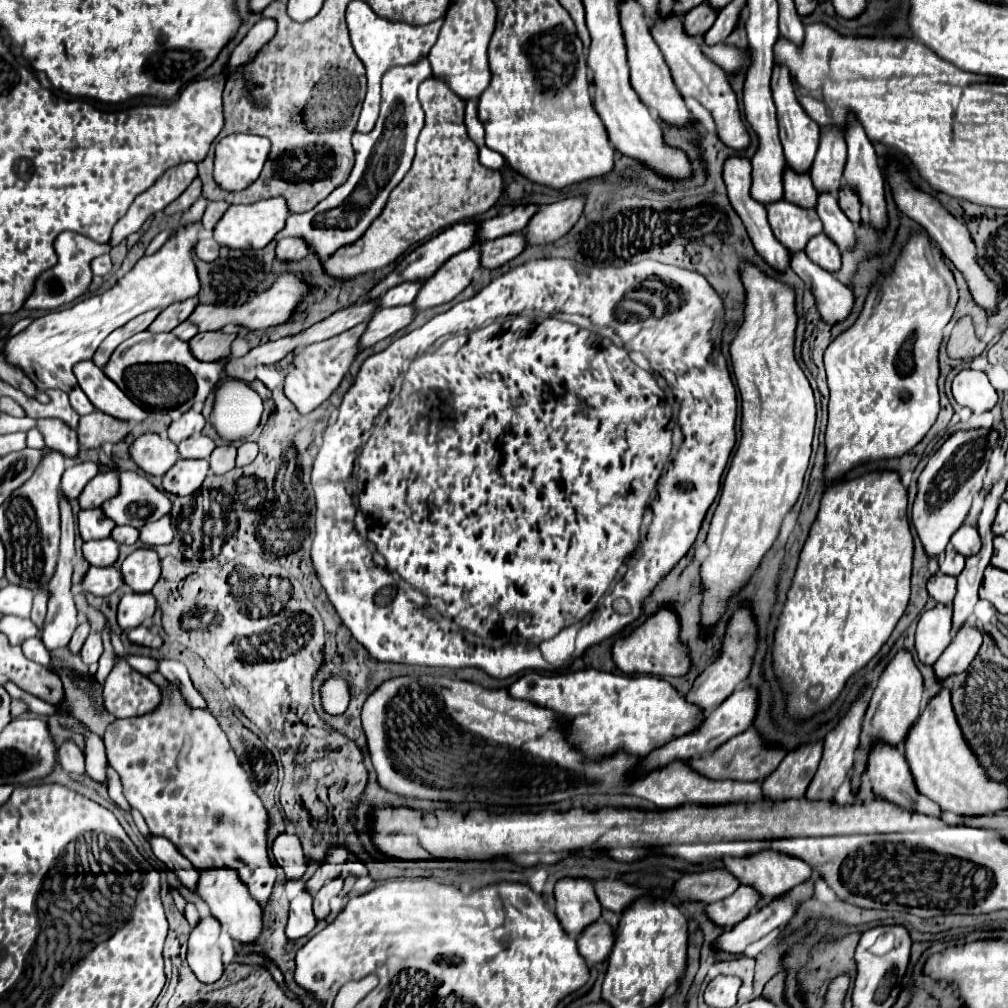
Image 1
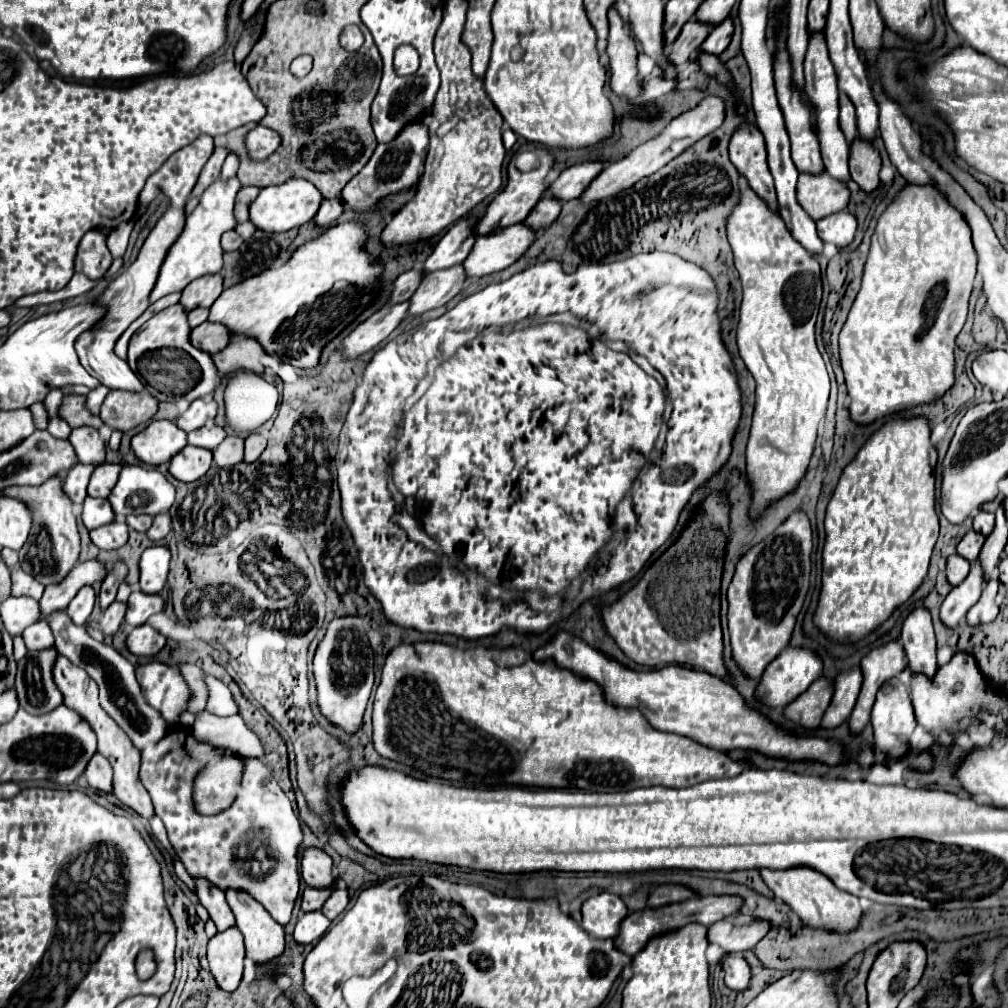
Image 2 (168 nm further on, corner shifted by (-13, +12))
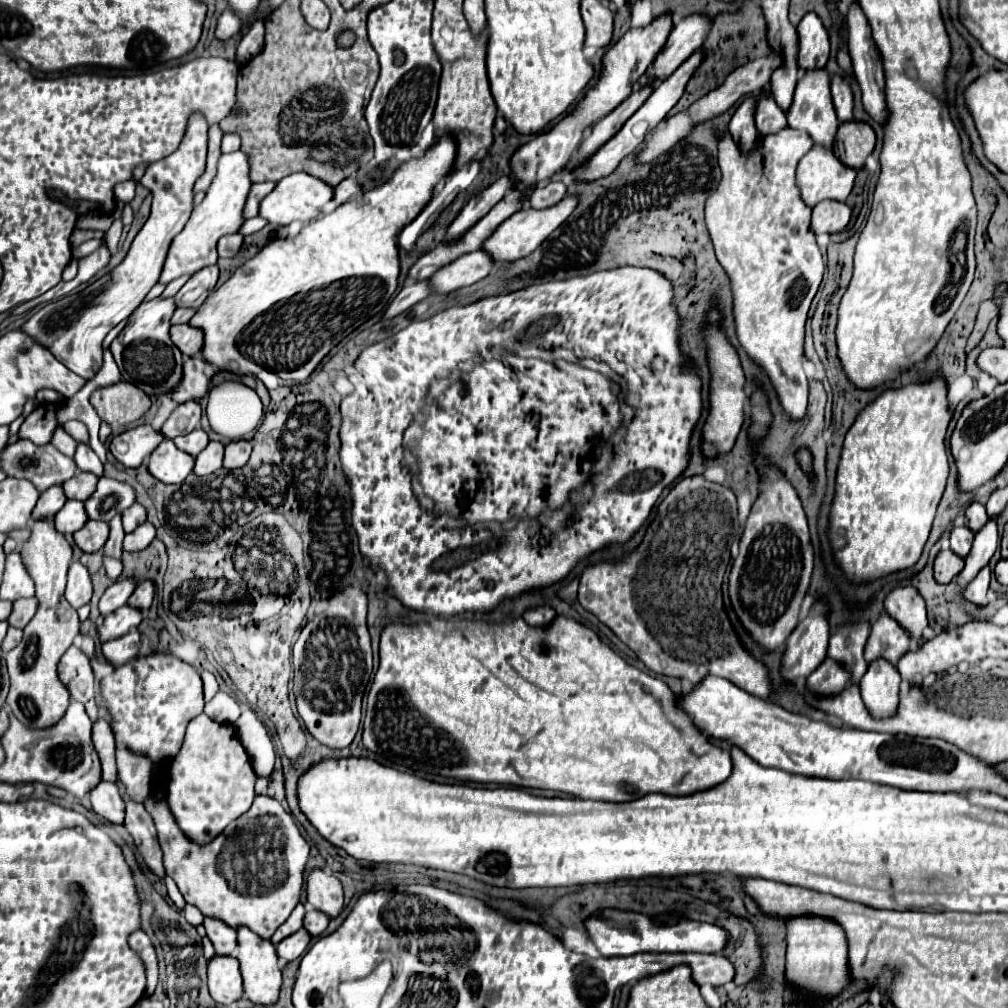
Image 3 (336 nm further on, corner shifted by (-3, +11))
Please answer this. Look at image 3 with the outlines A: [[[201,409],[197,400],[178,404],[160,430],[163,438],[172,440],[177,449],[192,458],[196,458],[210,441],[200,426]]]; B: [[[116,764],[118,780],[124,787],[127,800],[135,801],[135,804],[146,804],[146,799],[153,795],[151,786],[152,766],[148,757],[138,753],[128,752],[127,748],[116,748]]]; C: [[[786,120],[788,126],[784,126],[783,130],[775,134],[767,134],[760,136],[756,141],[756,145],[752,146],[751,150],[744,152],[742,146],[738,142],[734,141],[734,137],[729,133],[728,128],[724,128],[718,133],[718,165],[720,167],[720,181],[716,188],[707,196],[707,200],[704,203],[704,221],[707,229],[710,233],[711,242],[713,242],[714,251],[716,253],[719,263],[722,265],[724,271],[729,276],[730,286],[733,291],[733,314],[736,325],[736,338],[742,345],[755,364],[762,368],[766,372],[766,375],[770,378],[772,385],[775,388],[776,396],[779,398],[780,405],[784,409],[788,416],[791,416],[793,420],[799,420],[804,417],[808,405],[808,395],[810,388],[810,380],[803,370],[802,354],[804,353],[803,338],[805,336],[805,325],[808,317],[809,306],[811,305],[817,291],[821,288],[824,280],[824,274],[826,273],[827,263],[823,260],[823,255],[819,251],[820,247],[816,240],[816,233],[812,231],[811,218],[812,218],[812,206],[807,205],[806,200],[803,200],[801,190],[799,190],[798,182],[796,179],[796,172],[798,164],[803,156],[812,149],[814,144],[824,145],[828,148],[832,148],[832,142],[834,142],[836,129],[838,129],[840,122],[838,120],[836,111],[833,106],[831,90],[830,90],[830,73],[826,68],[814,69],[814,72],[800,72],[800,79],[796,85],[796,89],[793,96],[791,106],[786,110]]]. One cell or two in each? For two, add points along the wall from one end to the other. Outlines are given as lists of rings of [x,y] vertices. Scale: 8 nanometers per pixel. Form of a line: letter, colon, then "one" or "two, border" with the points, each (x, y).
A: two, border (200, 427), (185, 434), (171, 439)
B: one
C: two, border (788, 126), (804, 129), (810, 134), (814, 143)

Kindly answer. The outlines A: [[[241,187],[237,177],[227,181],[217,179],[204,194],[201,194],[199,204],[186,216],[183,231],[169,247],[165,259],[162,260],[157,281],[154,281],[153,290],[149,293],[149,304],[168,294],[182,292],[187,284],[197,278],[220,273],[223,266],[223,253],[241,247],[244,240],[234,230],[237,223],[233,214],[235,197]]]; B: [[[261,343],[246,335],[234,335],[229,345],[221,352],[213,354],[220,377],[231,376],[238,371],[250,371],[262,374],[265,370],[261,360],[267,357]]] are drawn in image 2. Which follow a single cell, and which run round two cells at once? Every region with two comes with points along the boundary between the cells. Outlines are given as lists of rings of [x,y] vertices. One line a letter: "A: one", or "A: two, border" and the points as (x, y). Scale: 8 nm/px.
A: two, border (233, 229), (227, 230), (219, 238), (221, 248), (224, 251)
B: one

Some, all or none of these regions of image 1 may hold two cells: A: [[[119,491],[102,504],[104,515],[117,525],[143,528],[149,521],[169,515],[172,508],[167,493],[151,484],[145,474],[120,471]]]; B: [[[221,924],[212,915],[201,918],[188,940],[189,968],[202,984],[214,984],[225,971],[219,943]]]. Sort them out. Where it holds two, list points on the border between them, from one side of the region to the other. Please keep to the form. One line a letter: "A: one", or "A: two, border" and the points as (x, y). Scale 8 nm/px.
A: one
B: one

